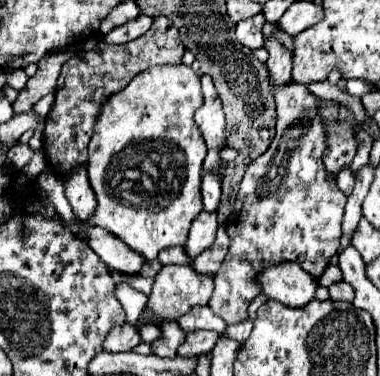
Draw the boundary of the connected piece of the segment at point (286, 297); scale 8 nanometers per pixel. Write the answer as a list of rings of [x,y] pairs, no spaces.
[[[295,262],[265,268],[265,272],[259,274],[257,284],[261,286],[263,294],[293,308],[309,304],[309,300],[315,298],[315,290],[319,286],[317,278],[305,274],[305,270]]]

